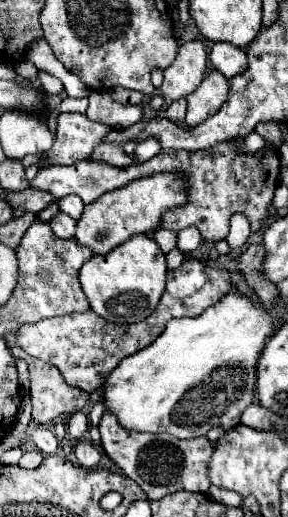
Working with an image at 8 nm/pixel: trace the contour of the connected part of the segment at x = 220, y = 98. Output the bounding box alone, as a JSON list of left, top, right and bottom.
[185,69,229,127]

